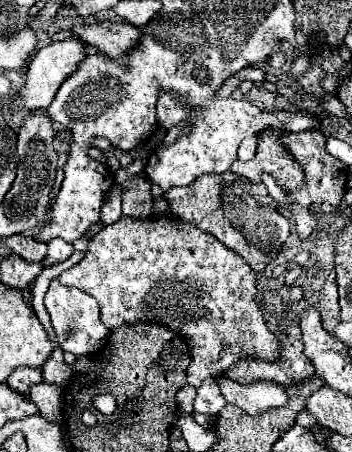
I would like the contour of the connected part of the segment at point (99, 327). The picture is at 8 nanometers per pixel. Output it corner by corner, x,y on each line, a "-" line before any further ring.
53,278
45,294
45,308
51,314
51,322
57,334
57,340
65,352
71,352
75,356
97,352
107,342
109,330
99,320
99,306
97,300
87,296
87,292
81,292
79,288
63,286
58,278

